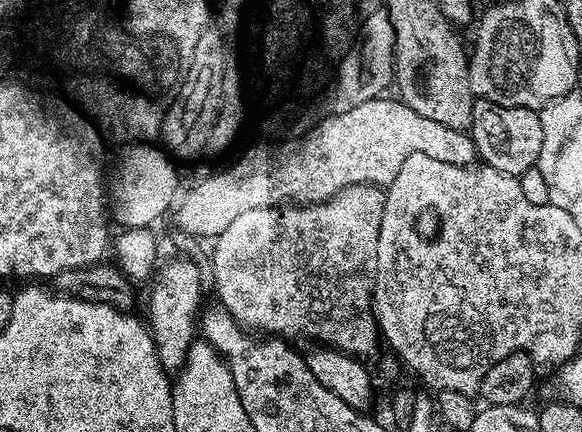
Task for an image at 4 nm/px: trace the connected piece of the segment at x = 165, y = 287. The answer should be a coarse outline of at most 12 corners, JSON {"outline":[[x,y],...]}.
{"outline":[[177,258],[152,275],[147,329],[167,372],[199,326],[201,270]]}

